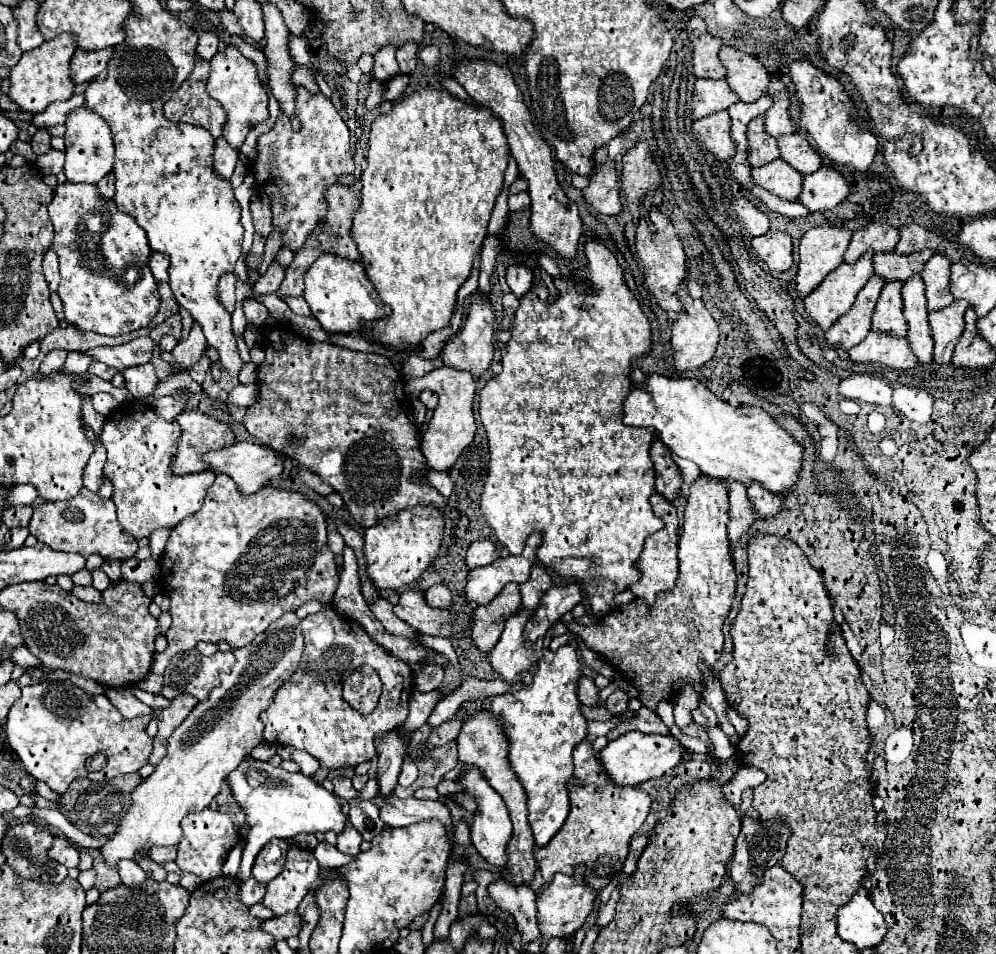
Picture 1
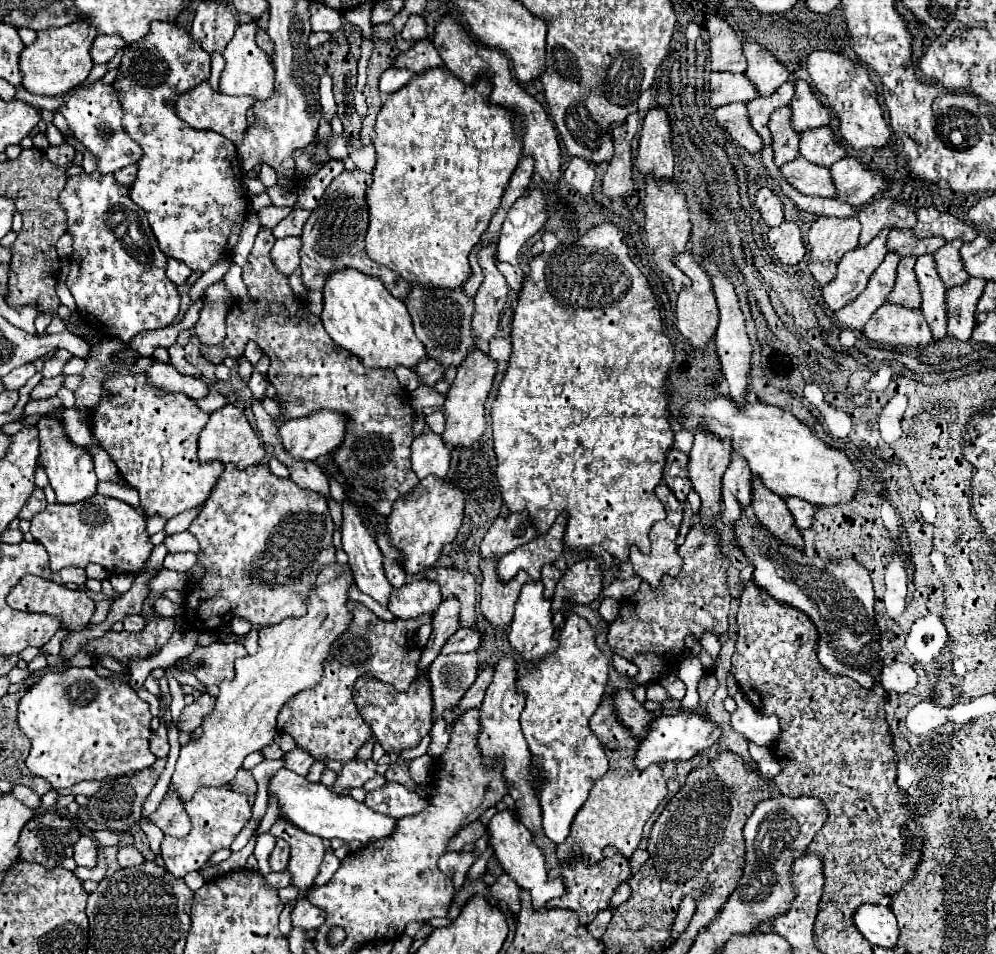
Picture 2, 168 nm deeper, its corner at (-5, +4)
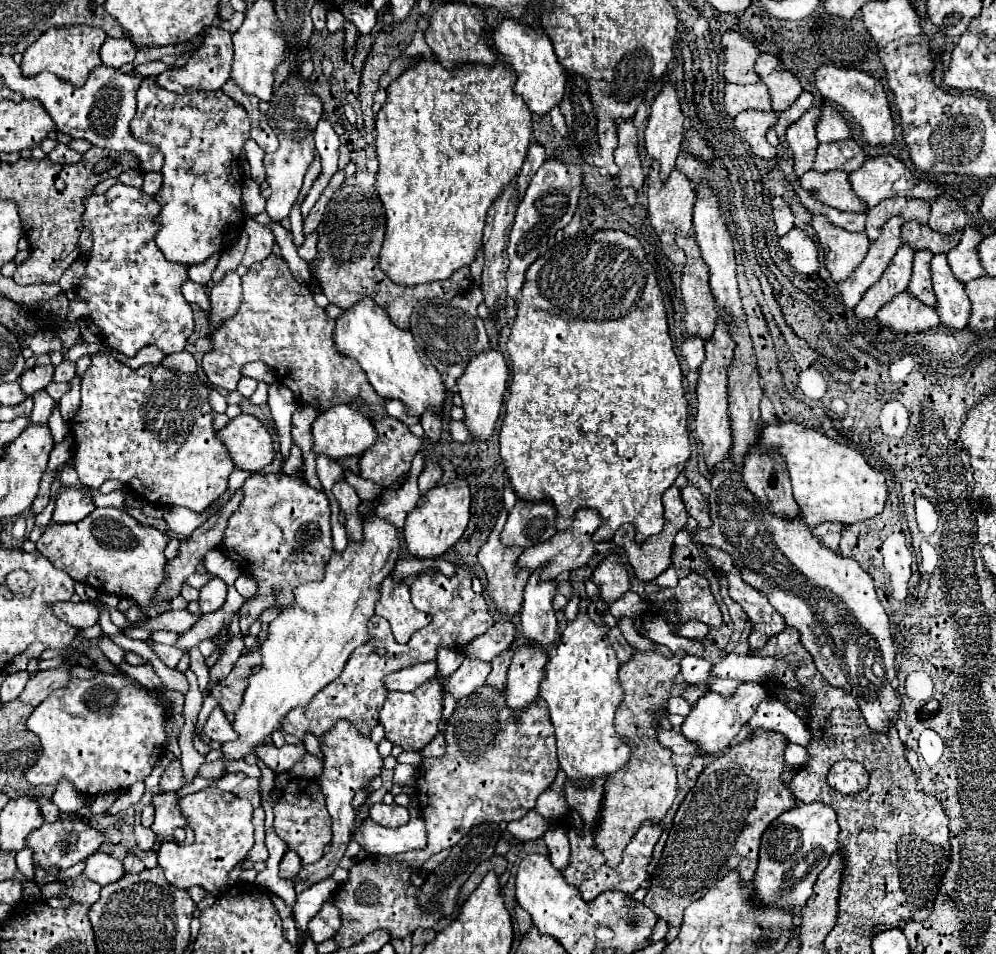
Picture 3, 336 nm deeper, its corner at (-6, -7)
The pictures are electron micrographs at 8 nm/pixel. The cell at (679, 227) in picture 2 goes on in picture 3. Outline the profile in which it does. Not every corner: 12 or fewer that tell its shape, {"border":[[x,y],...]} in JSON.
{"border":[[676,169],[648,173],[648,217],[662,253],[684,265],[676,235],[692,235],[696,191]]}

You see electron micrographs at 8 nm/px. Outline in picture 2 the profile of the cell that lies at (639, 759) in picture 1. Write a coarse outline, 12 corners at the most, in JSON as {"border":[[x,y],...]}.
{"border":[[699,712],[659,716],[641,740],[637,768],[689,760],[721,726]]}

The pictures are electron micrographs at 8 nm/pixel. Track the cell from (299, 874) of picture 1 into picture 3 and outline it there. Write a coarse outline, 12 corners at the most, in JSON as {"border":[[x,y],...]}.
{"border":[[292,779],[274,831],[302,865],[330,843],[330,815],[314,779]]}

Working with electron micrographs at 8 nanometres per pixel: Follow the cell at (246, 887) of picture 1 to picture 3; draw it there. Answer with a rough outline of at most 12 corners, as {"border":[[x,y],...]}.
{"border":[[338,721],[320,745],[332,851],[292,881],[318,883],[344,857],[354,795],[382,771],[370,737]]}

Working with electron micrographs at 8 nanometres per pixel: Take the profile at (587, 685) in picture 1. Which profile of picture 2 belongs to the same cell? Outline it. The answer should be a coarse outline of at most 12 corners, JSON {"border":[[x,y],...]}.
{"border":[[615,690],[615,712],[635,736],[647,736],[653,714],[631,690]]}

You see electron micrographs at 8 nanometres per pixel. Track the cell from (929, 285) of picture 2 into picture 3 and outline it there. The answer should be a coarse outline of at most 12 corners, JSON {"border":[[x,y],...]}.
{"border":[[946,255],[932,257],[936,313],[948,329],[968,325],[970,301]]}

